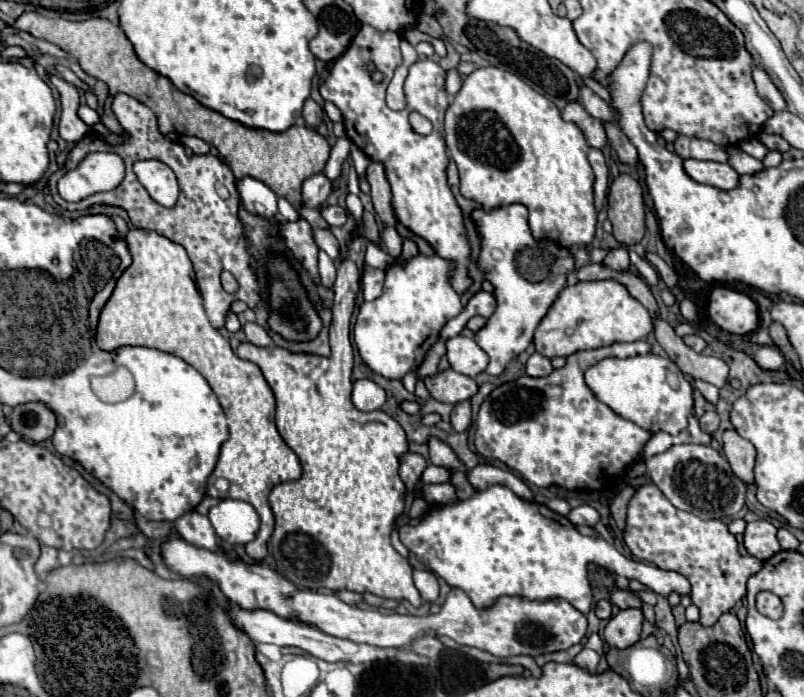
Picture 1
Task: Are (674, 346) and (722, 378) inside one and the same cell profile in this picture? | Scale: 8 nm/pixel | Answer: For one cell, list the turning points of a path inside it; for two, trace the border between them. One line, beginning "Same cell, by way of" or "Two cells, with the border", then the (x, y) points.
Same cell, by way of (693, 358)

